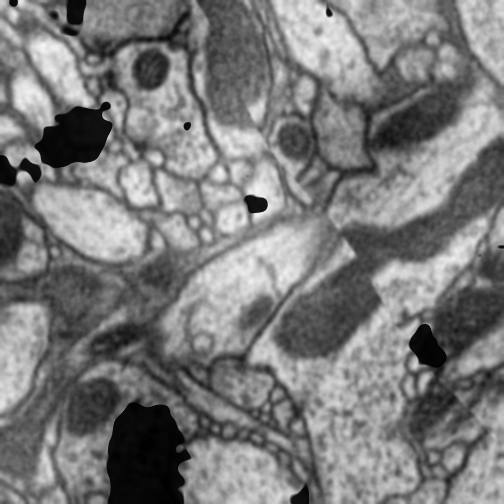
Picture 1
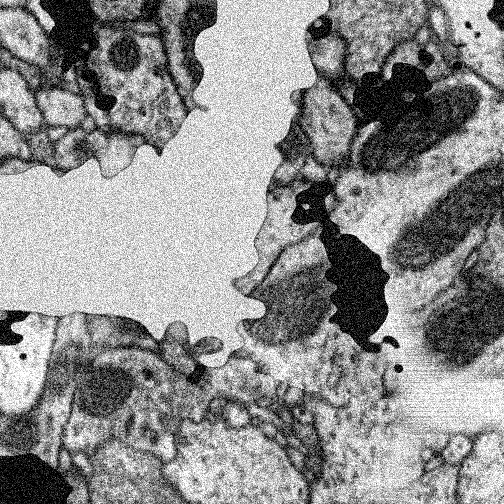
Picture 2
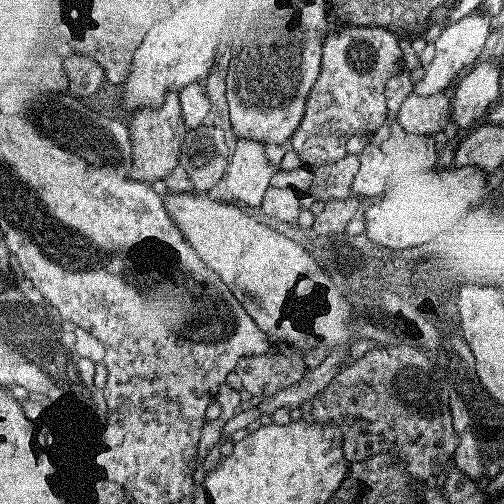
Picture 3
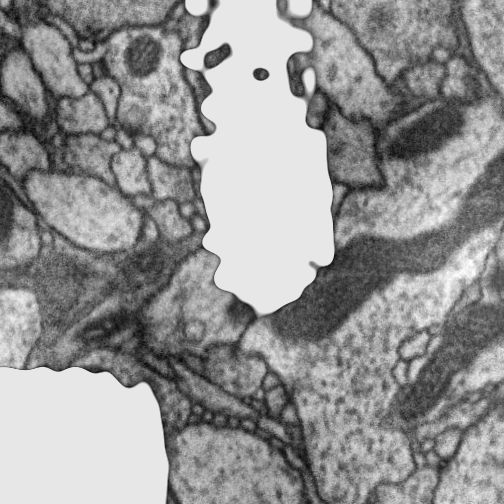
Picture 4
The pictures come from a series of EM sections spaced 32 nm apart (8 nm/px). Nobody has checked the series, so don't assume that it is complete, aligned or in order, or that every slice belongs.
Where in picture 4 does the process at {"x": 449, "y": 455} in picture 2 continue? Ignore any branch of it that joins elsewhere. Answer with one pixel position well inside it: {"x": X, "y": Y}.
{"x": 447, "y": 444}

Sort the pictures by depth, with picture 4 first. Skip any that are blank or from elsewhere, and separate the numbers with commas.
4, 1, 3, 2

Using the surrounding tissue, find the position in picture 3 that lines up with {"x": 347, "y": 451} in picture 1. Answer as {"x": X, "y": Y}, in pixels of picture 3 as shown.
{"x": 164, "y": 438}

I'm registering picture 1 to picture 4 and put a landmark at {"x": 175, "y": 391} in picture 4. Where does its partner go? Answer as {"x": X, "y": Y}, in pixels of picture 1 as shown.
{"x": 183, "y": 404}

